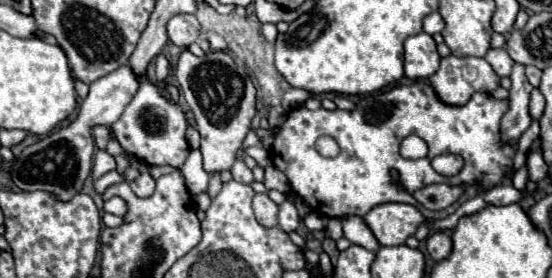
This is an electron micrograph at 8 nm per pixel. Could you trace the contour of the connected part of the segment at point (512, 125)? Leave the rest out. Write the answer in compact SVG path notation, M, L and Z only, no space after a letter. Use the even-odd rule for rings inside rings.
M513 65L511 83L513 85L509 89L509 109L501 121L501 137L503 141L517 143L521 133L532 123L528 106L533 86L525 77L525 65Z

